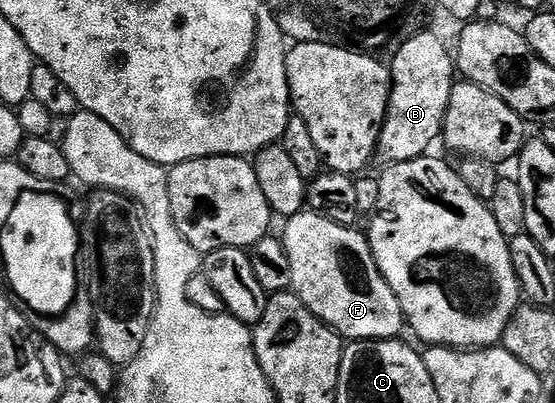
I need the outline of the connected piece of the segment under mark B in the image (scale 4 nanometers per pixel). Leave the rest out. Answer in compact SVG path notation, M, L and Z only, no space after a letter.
M425 31L413 34L396 51L395 58L389 61L389 68L391 94L381 127L377 157L387 165L396 165L424 156L430 145L440 138L449 95L457 84L457 66L448 42L432 31Z

